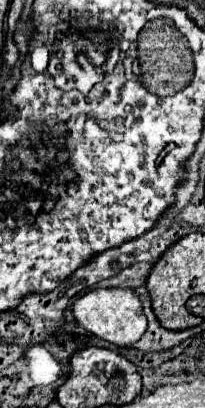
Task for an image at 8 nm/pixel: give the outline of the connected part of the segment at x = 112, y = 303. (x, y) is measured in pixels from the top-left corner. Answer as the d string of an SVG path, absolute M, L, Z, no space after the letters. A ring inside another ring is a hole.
M92 289L74 301L72 315L88 333L118 347L134 345L146 331L146 315L134 289Z

